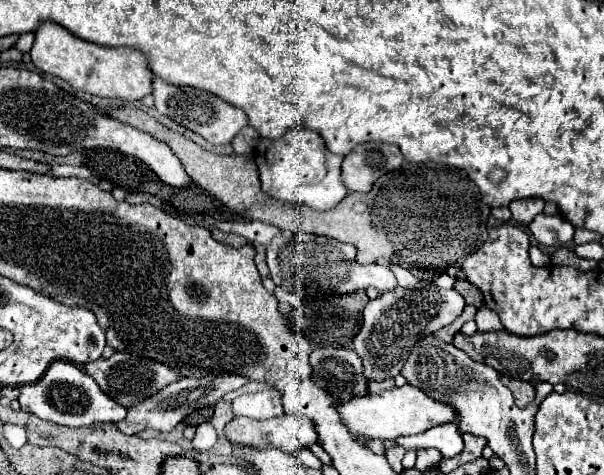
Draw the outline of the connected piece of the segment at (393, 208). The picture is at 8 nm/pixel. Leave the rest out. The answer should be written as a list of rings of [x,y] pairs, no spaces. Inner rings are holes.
[[[110,107],[100,111],[166,143],[172,153],[182,161],[186,173],[232,213],[238,213],[252,221],[270,223],[278,229],[324,235],[336,241],[352,243],[358,249],[358,261],[362,265],[380,263],[400,265],[404,269],[416,267],[428,271],[446,271],[452,265],[460,267],[464,259],[474,253],[474,249],[480,247],[488,237],[486,221],[490,215],[490,207],[480,201],[480,193],[476,185],[466,177],[466,173],[452,167],[432,163],[408,165],[380,177],[368,193],[348,193],[334,209],[314,211],[304,205],[272,201],[272,197],[262,193],[256,163],[248,155],[216,155],[204,151],[194,141],[170,131],[154,117],[136,107]],[[460,233],[466,235],[466,245],[458,245]]]

